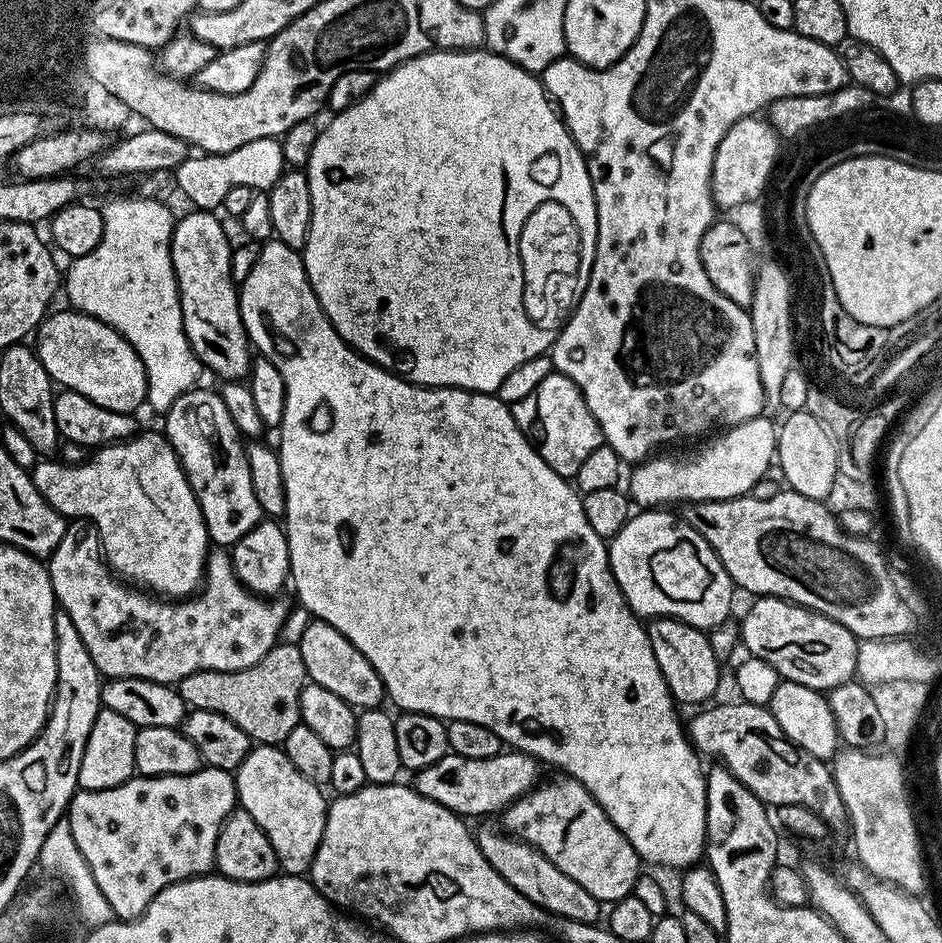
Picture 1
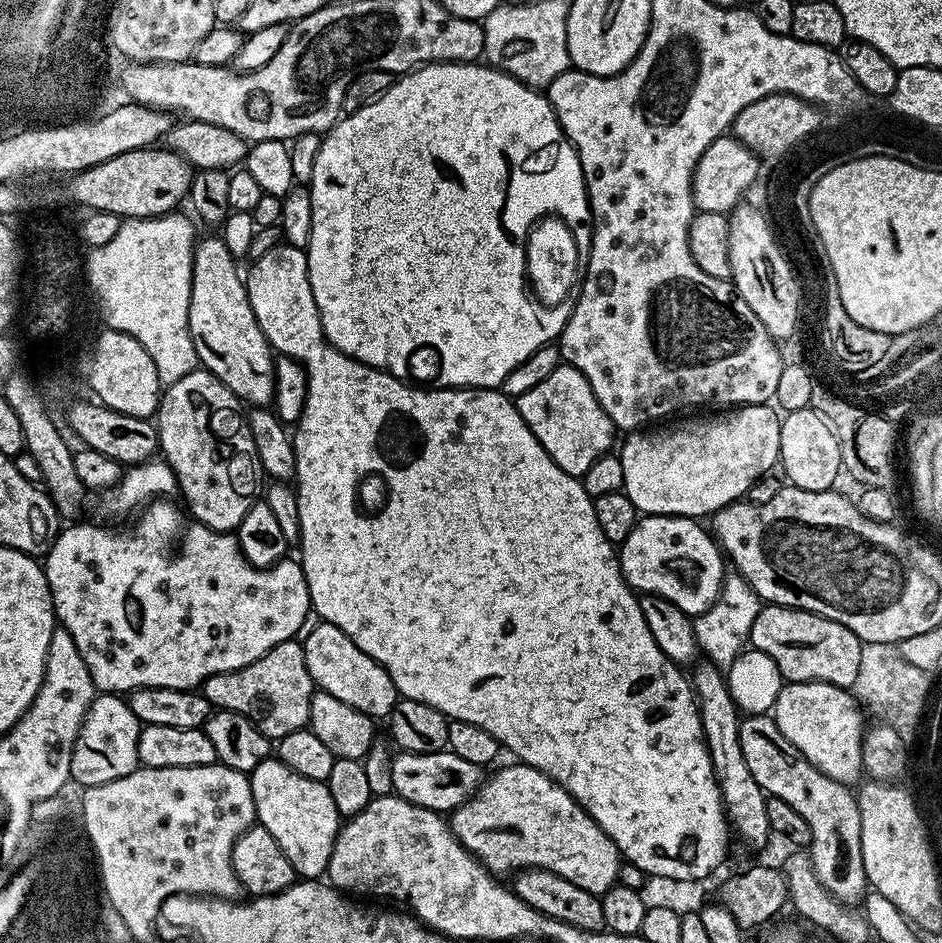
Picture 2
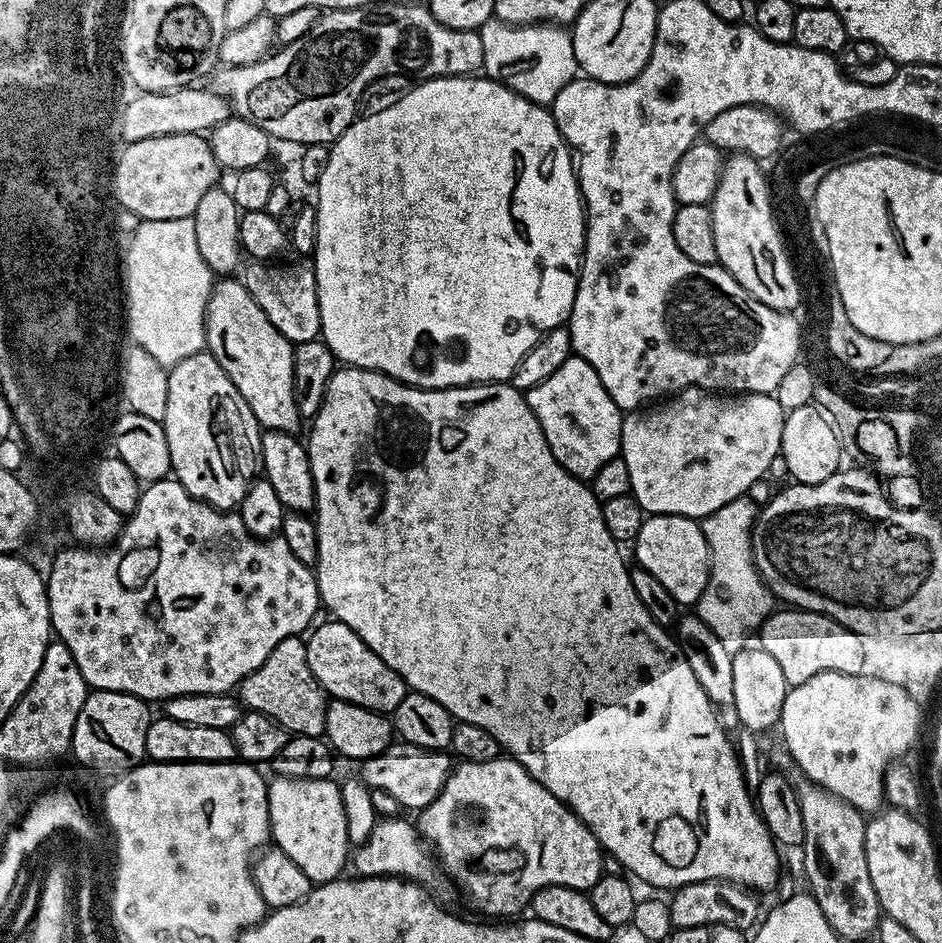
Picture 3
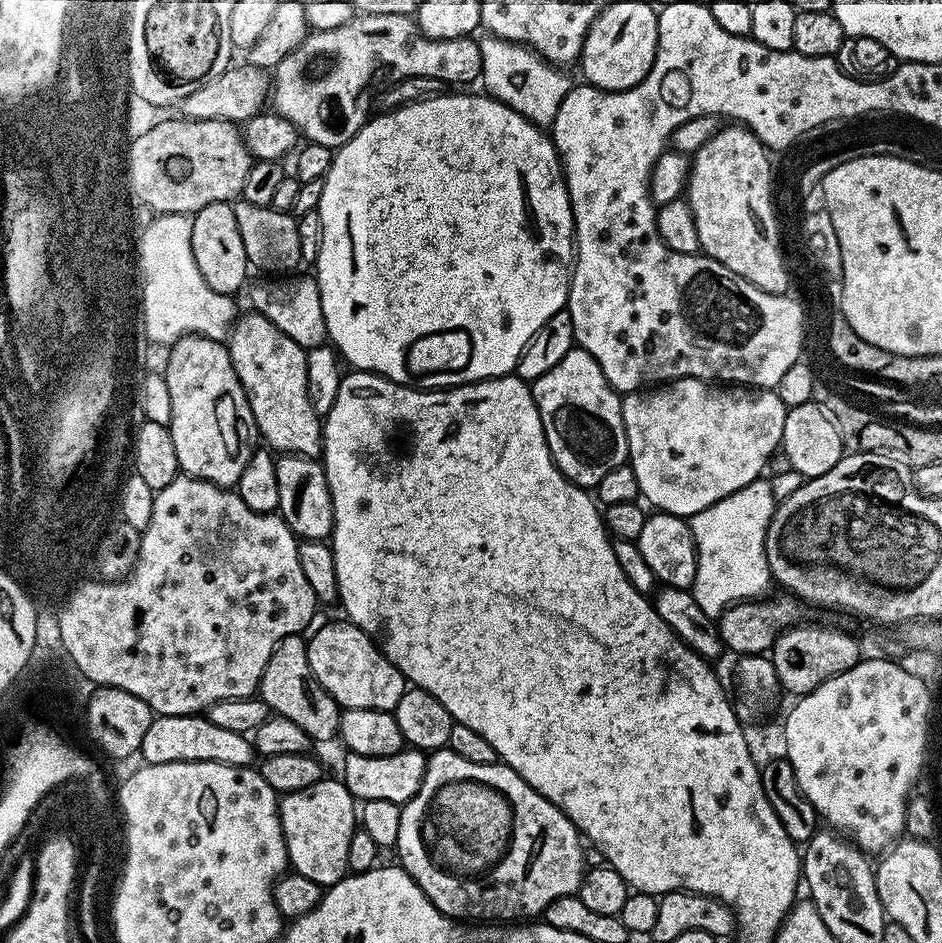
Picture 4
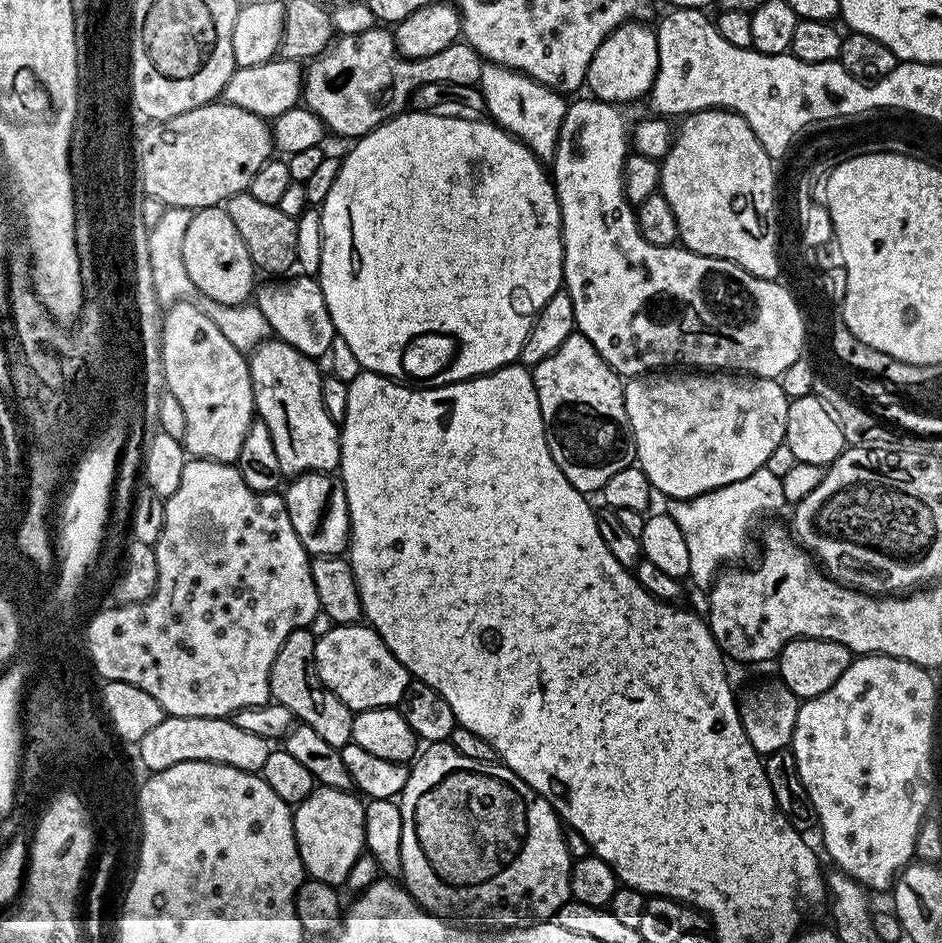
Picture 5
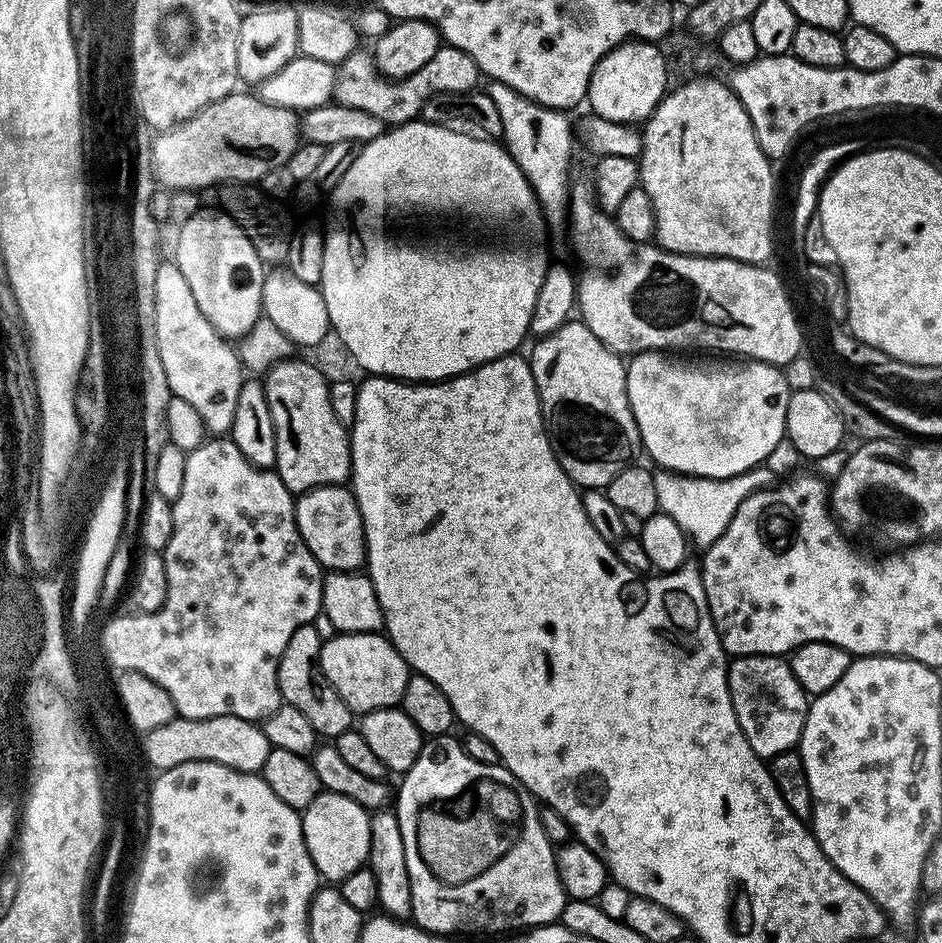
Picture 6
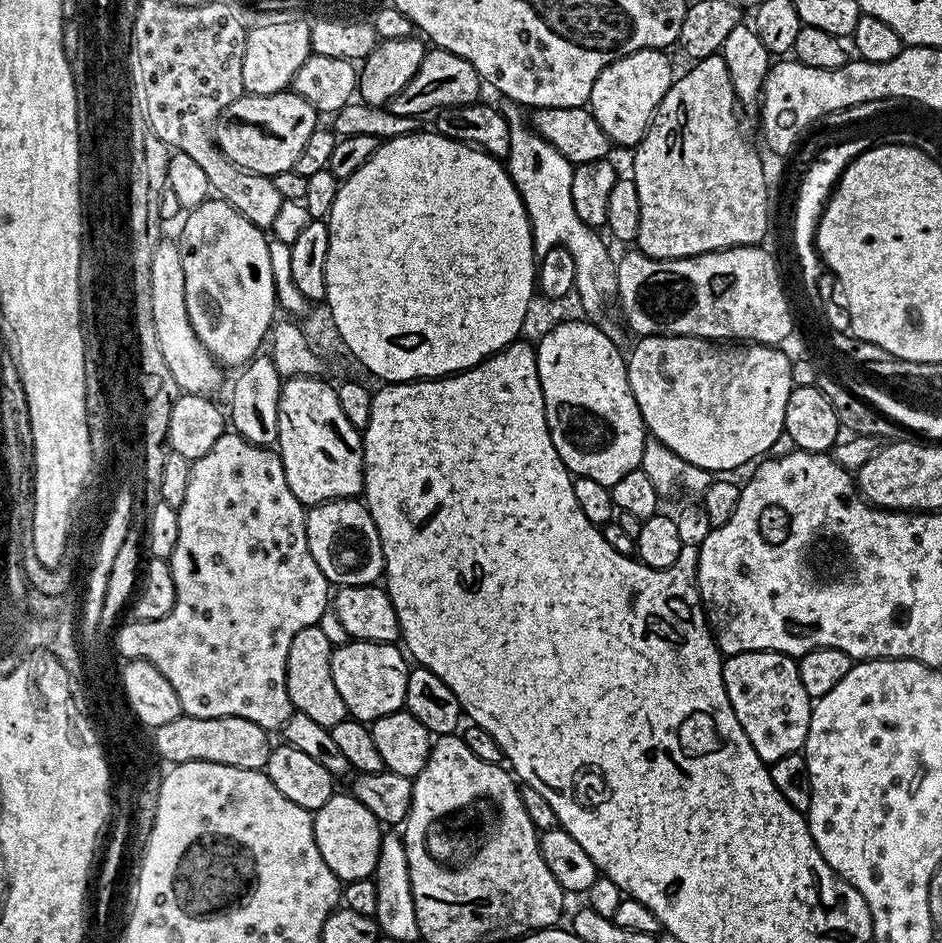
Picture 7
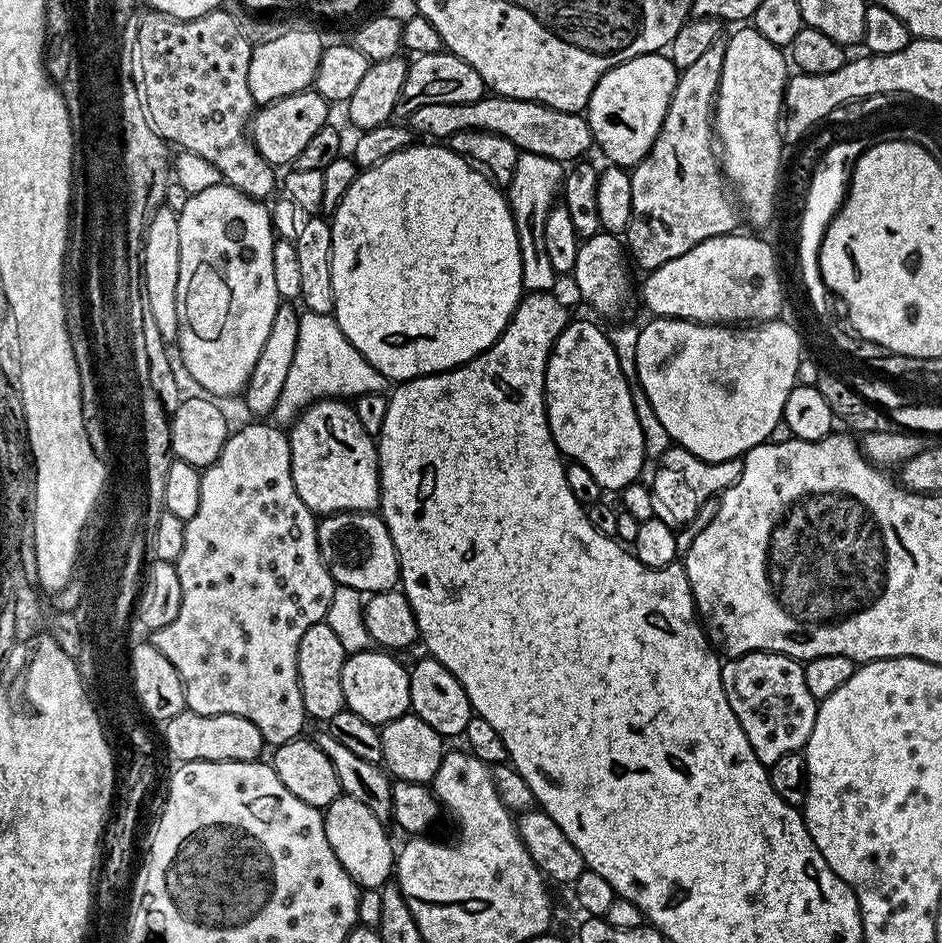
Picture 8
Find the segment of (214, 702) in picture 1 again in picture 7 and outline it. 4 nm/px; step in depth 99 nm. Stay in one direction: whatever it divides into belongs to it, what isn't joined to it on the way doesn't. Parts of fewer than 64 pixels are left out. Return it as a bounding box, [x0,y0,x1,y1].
[286,624,349,730]

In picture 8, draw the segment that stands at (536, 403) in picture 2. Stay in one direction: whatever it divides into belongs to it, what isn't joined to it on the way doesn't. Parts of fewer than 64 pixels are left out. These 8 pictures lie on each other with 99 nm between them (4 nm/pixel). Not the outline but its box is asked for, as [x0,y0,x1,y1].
[544,319,646,493]

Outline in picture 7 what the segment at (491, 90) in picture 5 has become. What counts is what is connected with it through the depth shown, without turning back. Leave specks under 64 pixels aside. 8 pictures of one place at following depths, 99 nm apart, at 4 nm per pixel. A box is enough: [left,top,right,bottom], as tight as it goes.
[503,102,626,345]

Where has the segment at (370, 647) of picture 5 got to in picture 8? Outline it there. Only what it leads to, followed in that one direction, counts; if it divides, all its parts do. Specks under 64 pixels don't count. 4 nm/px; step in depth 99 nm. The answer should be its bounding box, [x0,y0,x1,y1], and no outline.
[342,650,412,726]

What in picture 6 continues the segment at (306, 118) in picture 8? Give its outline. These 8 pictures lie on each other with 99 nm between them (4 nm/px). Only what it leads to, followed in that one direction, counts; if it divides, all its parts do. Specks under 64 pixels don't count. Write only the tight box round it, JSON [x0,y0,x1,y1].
[152,90,301,191]

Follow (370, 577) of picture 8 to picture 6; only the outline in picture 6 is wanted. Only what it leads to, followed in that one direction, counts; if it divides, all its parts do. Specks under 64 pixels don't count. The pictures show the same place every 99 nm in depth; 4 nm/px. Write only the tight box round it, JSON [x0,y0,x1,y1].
[295,484,366,572]

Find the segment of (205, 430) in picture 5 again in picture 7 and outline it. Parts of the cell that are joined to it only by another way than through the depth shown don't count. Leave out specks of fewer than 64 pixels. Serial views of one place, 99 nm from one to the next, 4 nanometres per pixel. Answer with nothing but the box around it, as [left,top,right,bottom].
[150,239,223,397]

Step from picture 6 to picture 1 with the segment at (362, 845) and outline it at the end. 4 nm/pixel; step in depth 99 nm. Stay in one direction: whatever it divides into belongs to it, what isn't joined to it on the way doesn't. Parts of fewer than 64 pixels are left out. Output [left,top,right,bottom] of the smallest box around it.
[234,746,329,876]

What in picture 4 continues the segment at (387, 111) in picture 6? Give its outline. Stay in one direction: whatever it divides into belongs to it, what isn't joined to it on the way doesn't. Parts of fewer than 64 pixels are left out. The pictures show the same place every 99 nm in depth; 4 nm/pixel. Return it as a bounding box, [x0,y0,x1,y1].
[270,14,482,150]

